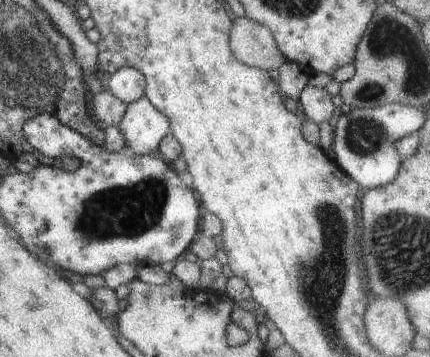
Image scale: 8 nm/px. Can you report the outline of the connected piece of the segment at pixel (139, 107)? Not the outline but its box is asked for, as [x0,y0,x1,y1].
[117,96,170,155]

